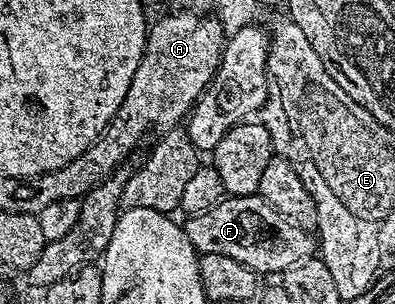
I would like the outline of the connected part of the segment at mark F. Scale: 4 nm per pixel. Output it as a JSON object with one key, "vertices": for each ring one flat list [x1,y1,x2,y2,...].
{"vertices":[[259,195,224,196,211,209,188,216,186,221,189,242,199,255,229,255,229,259,237,259,237,263,249,267,256,275,282,275,287,269,314,258,317,253,316,238,308,230,283,217]]}

